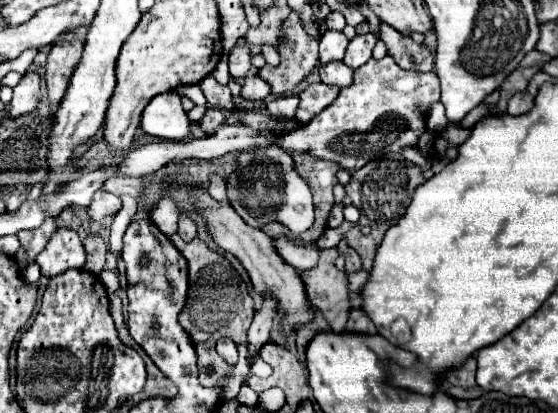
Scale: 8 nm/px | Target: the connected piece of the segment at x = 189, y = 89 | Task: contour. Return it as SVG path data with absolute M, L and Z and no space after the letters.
M193 84L193 86L180 86L179 88L176 88L175 91L180 95L180 96L189 96L195 104L207 104L205 102L205 96L203 96L203 92L199 90L199 85L198 84Z

